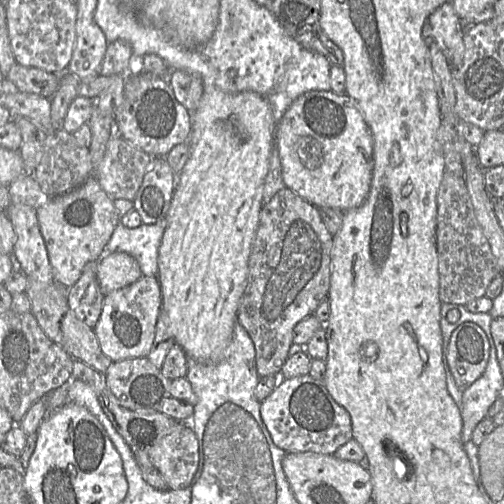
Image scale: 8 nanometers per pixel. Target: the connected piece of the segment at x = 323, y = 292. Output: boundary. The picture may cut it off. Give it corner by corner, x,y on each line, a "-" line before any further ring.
284,187
279,192
277,192
267,204
263,205
248,260
248,276
246,287
240,300
237,314
237,321
247,331
248,335
253,341
255,348
256,368
260,377
274,375
281,370
286,359
288,358
288,351
293,343
294,327
304,318
314,315
314,312
321,301
325,298
328,298
331,275
332,245
333,236
330,234
326,225
322,221
318,208
298,196
292,190
289,190
289,188

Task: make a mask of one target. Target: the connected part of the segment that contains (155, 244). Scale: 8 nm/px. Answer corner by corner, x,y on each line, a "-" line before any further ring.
165,221
152,225
142,223
137,228
118,223
105,246
105,253
127,253
137,261
144,276
157,277
158,249
164,228

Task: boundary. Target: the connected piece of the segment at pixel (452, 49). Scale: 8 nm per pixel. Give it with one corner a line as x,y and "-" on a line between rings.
452,2
438,7
427,18
434,40
447,59
450,67
458,68
464,56
464,23
456,14

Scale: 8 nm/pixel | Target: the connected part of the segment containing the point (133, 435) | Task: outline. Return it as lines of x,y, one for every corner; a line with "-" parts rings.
74,359
72,376
93,388
103,411
130,447
144,480
157,490
169,489
161,474
151,463
149,450
154,442
174,431
179,421
158,410
131,410
121,406
106,384
105,373
98,372
80,360

